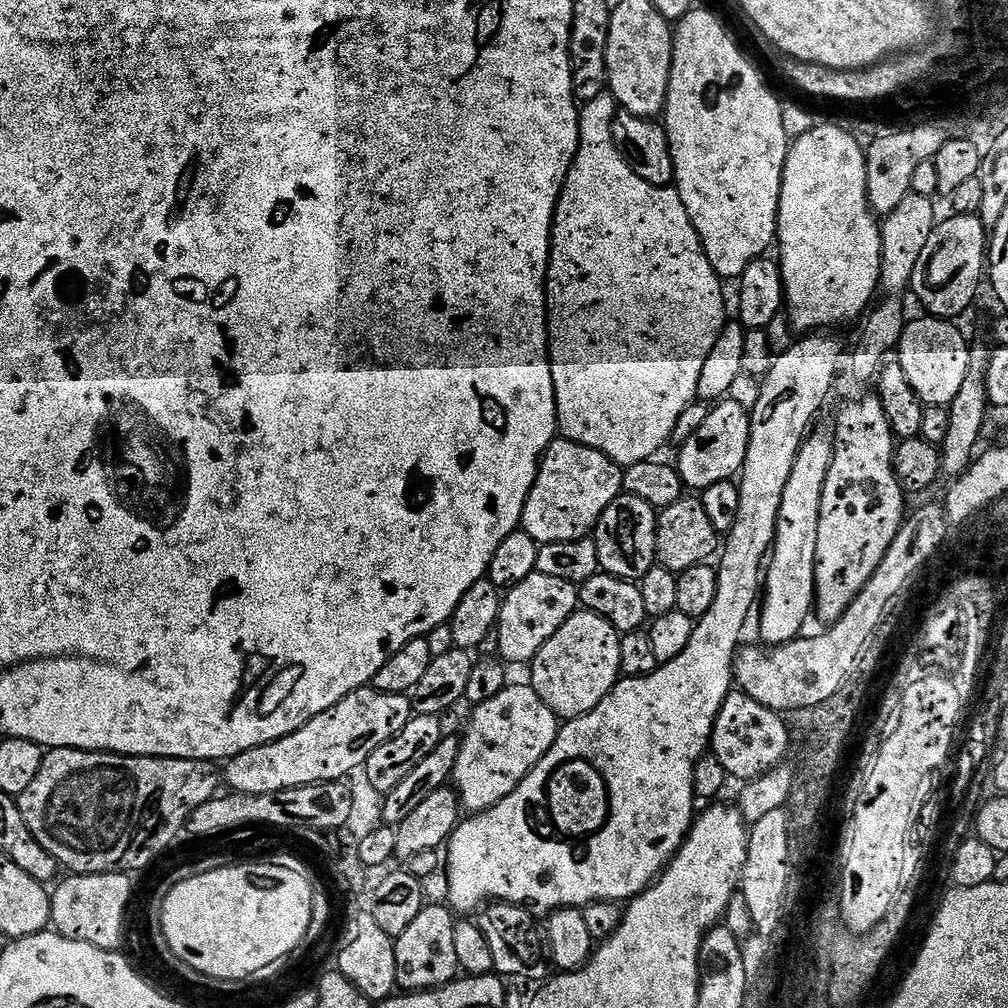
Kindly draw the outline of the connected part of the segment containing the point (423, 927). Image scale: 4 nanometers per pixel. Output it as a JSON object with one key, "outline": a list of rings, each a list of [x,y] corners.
{"outline":[[[429,903],[418,918],[414,918],[414,922],[410,922],[410,926],[395,937],[396,987],[405,993],[445,988],[461,975],[458,953],[454,950],[454,930],[458,920],[451,907],[441,904]]]}

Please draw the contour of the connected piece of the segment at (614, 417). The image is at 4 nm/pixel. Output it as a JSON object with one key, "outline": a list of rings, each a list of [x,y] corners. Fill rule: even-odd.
{"outline":[[[605,90],[602,94],[598,94],[598,98],[590,98],[583,101],[580,108],[580,149],[576,152],[574,162],[568,171],[568,177],[564,183],[564,189],[560,191],[560,197],[556,203],[556,213],[552,219],[552,256],[548,260],[548,274],[551,283],[547,285],[548,290],[548,359],[552,361],[552,377],[554,378],[554,394],[556,395],[556,427],[559,435],[565,440],[573,440],[582,446],[590,446],[599,452],[605,452],[615,464],[620,465],[621,469],[634,466],[643,460],[653,459],[657,455],[656,451],[663,446],[664,443],[669,443],[674,434],[674,426],[678,426],[678,418],[682,418],[682,410],[686,410],[691,404],[697,403],[699,397],[698,384],[702,376],[702,366],[706,363],[706,358],[710,356],[714,344],[718,342],[720,332],[723,330],[726,323],[724,316],[724,288],[725,285],[720,279],[720,275],[714,270],[714,266],[710,266],[710,258],[706,258],[706,250],[702,246],[702,242],[698,238],[698,234],[694,230],[694,226],[690,222],[690,214],[686,214],[686,206],[682,206],[682,198],[675,187],[669,186],[659,188],[650,182],[646,182],[646,178],[638,178],[638,174],[628,164],[628,159],[620,153],[614,142],[614,118],[618,111],[616,99],[612,97],[611,91]]]}

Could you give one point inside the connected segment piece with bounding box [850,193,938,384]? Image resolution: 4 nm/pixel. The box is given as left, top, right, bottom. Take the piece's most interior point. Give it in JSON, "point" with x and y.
{"point":[905,231]}

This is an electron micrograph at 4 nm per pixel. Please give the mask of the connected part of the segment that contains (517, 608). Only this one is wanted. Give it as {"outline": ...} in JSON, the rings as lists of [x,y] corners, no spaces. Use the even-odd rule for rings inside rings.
{"outline":[[[531,572],[518,586],[507,589],[500,605],[500,618],[494,629],[494,641],[500,647],[499,659],[509,665],[527,665],[577,608],[577,585],[562,582],[562,578],[550,578],[550,574]]]}

